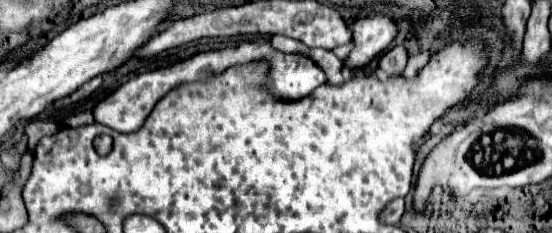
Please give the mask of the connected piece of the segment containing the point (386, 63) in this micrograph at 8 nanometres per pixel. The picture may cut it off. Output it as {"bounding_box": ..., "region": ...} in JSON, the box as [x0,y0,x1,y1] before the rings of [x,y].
{"bounding_box":[379,45,407,75],"region":[[[397,45],[393,47],[391,51],[387,51],[381,59],[379,59],[379,69],[385,73],[385,75],[399,75],[403,73],[407,65],[407,51],[403,45]]]}

